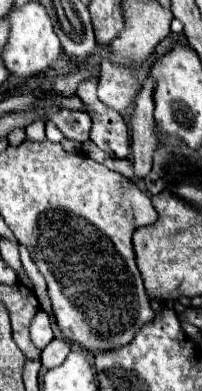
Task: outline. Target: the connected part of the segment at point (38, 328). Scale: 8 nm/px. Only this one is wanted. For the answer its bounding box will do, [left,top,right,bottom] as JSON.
[30,310,54,350]

